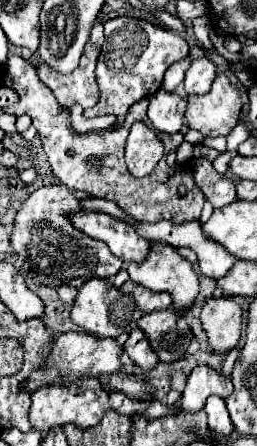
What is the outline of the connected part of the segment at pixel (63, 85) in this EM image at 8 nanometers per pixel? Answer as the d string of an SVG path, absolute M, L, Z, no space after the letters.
M95 20L89 42L83 48L81 64L73 74L63 76L51 70L47 64L37 66L39 80L53 90L57 102L67 112L73 108L73 104L81 104L83 108L91 108L97 104L99 88L95 82L95 62L101 52L101 44L103 44L103 26L99 20Z

